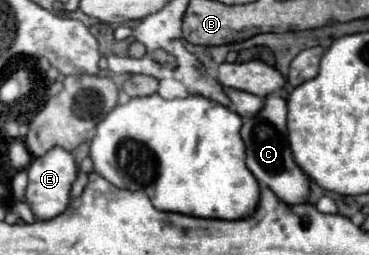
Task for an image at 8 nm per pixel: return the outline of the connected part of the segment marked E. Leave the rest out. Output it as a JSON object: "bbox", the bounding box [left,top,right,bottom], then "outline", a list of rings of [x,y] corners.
{"bbox":[25,149,77,221],"outline":[[[51,149],[51,153],[33,159],[27,167],[27,173],[29,173],[29,185],[25,197],[35,217],[45,221],[63,213],[63,209],[67,209],[69,205],[69,191],[77,177],[77,163],[73,153],[67,153],[67,149]]]}

